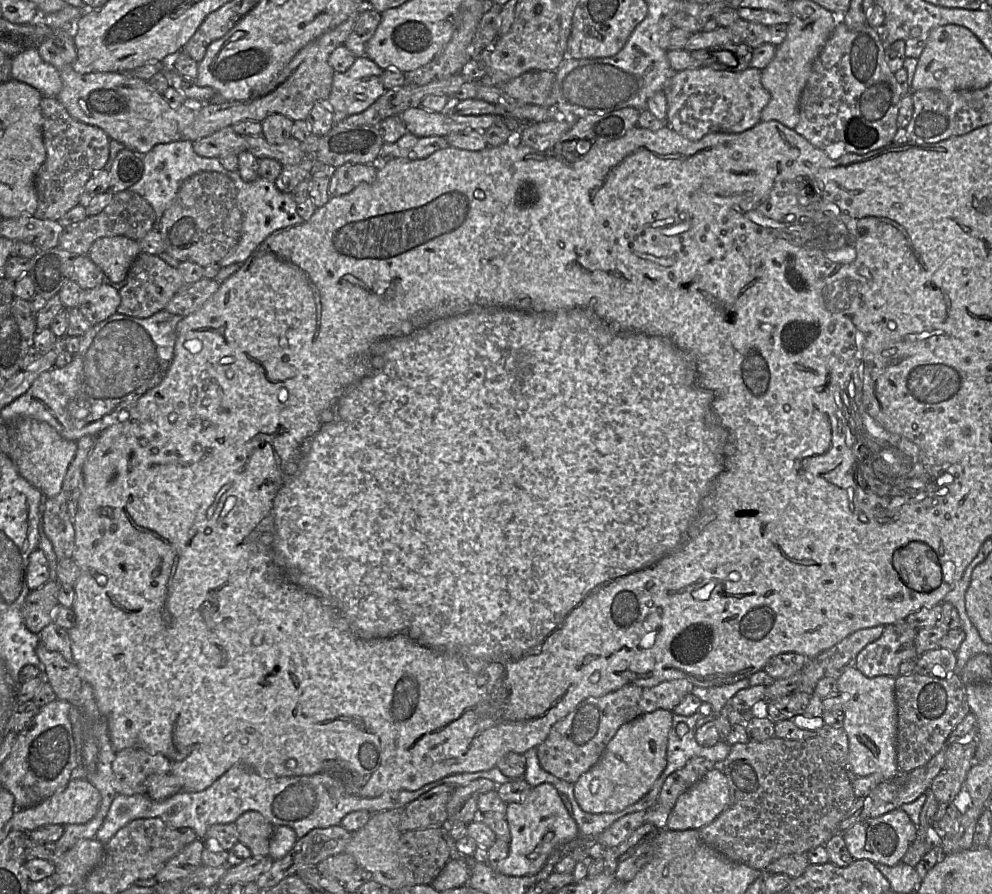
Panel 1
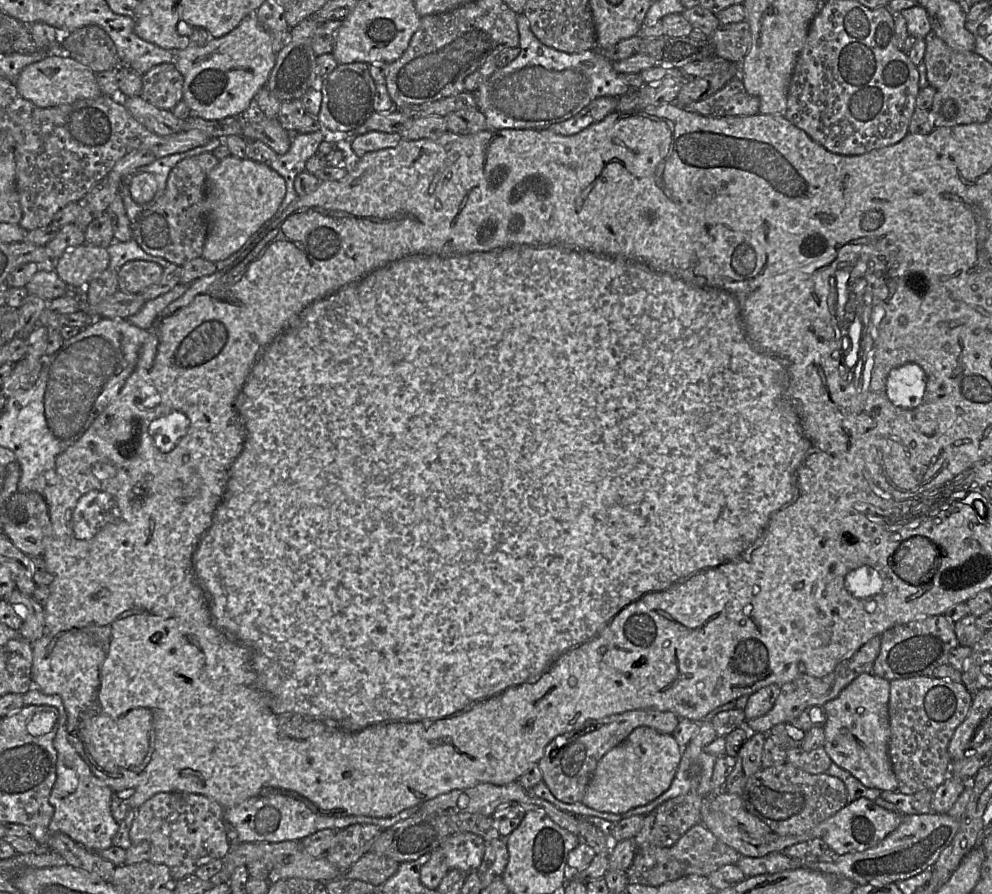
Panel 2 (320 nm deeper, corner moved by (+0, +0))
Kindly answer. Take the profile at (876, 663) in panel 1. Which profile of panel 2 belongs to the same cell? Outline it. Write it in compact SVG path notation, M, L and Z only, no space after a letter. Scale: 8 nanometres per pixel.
M937 615L886 630L880 636L881 650L874 662L872 674L889 681L931 676L936 667L947 664L949 653L959 646L954 624L945 615Z

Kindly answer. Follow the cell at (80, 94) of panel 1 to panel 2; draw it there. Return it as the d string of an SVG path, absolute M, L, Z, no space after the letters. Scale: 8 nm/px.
M62 51L26 66L20 72L15 85L23 98L41 108L70 104L81 99L93 99L102 94L95 73Z

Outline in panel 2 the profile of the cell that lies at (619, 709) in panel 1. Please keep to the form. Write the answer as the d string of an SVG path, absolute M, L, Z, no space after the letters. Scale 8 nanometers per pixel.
M647 708L586 721L574 730L556 737L546 746L543 757L537 763L542 773L542 782L558 800L568 804L581 803L598 762L607 752L641 726L653 728L663 734L672 734L679 719L672 712Z

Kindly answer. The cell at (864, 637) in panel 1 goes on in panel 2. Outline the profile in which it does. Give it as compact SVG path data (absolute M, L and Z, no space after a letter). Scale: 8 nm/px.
M875 636L860 647L852 656L837 664L835 669L824 677L802 674L796 679L781 686L773 708L765 715L746 721L744 726L751 733L768 734L777 724L797 719L809 707L823 706L835 699L855 678L862 673L872 673L874 662L881 650L881 637Z

